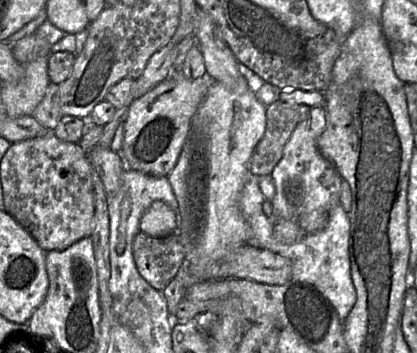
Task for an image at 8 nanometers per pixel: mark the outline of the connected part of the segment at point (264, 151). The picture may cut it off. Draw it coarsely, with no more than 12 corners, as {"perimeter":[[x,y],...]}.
{"perimeter":[[307,105],[267,106],[266,129],[248,163],[272,173]]}

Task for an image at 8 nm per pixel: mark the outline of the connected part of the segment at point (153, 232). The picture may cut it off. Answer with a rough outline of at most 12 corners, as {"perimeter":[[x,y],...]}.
{"perimeter":[[154,201],[140,220],[151,237],[177,232],[175,211]]}

